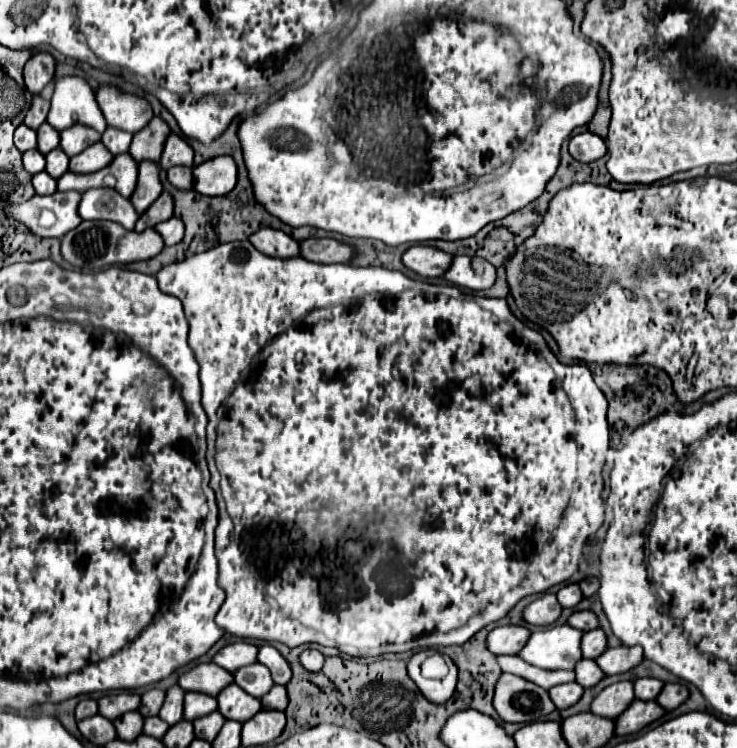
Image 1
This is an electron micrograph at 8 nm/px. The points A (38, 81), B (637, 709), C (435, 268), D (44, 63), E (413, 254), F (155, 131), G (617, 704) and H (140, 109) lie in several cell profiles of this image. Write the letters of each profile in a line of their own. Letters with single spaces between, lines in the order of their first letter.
A D
B
C E
F
G
H

